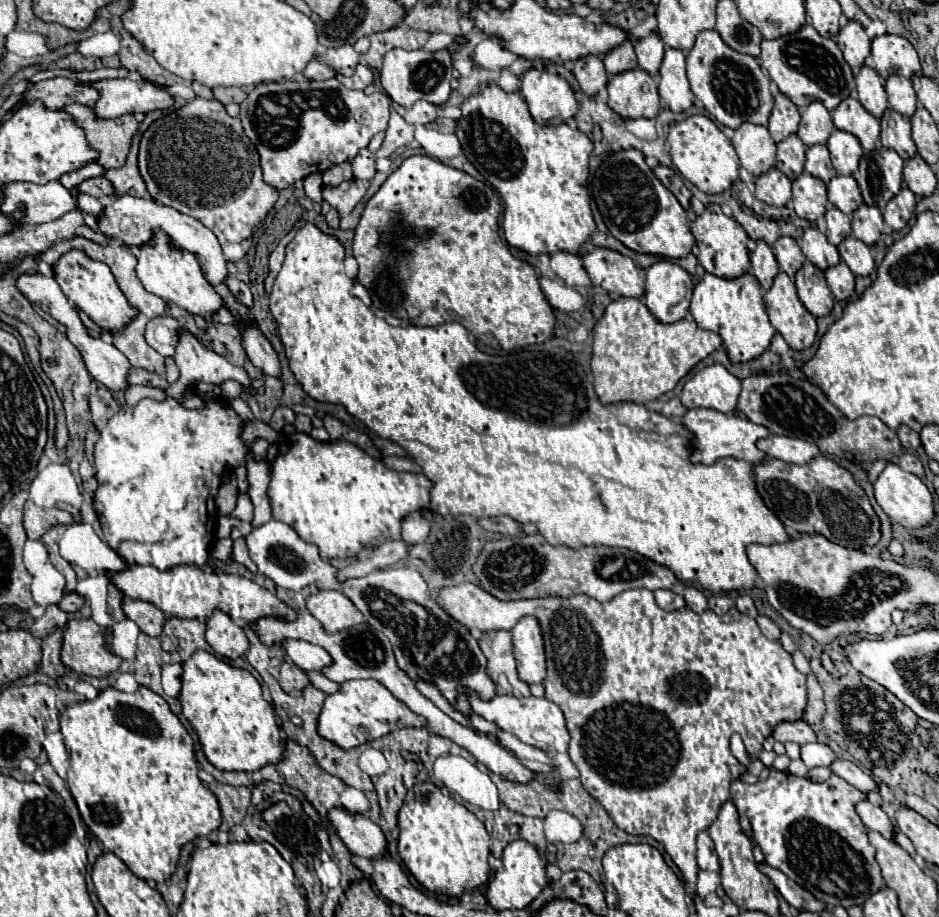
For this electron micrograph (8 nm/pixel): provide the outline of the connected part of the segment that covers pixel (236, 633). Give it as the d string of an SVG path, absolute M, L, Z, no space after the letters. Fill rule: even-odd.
M215 612L209 618L207 642L221 658L227 658L227 660L235 660L243 656L245 650L249 648L249 642L243 630L237 624L233 624L233 620L223 612Z

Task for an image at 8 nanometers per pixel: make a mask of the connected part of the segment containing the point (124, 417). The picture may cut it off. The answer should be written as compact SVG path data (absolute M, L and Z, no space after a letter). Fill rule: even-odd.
M169 396L161 402L143 398L137 406L123 406L107 422L99 434L99 442L95 444L95 478L99 488L93 496L93 508L99 516L105 542L115 552L119 548L119 556L129 564L149 564L157 570L171 570L179 564L205 568L217 520L215 496L223 484L225 470L235 470L239 466L247 466L243 418L219 398L205 400L205 408L197 410L183 408L175 398Z

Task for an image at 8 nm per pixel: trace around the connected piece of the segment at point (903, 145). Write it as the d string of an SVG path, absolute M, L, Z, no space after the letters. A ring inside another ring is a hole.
M887 108L881 116L881 134L879 134L883 148L895 148L903 160L915 156L915 142L911 140L911 124L895 110Z

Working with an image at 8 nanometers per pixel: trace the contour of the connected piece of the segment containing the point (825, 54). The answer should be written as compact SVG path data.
M805 24L795 34L787 34L775 40L763 40L759 64L769 72L779 90L789 96L799 108L811 104L811 100L819 100L827 110L833 110L839 100L851 96L855 88L853 72L845 62L837 42L833 42L831 38L821 38L811 24Z

